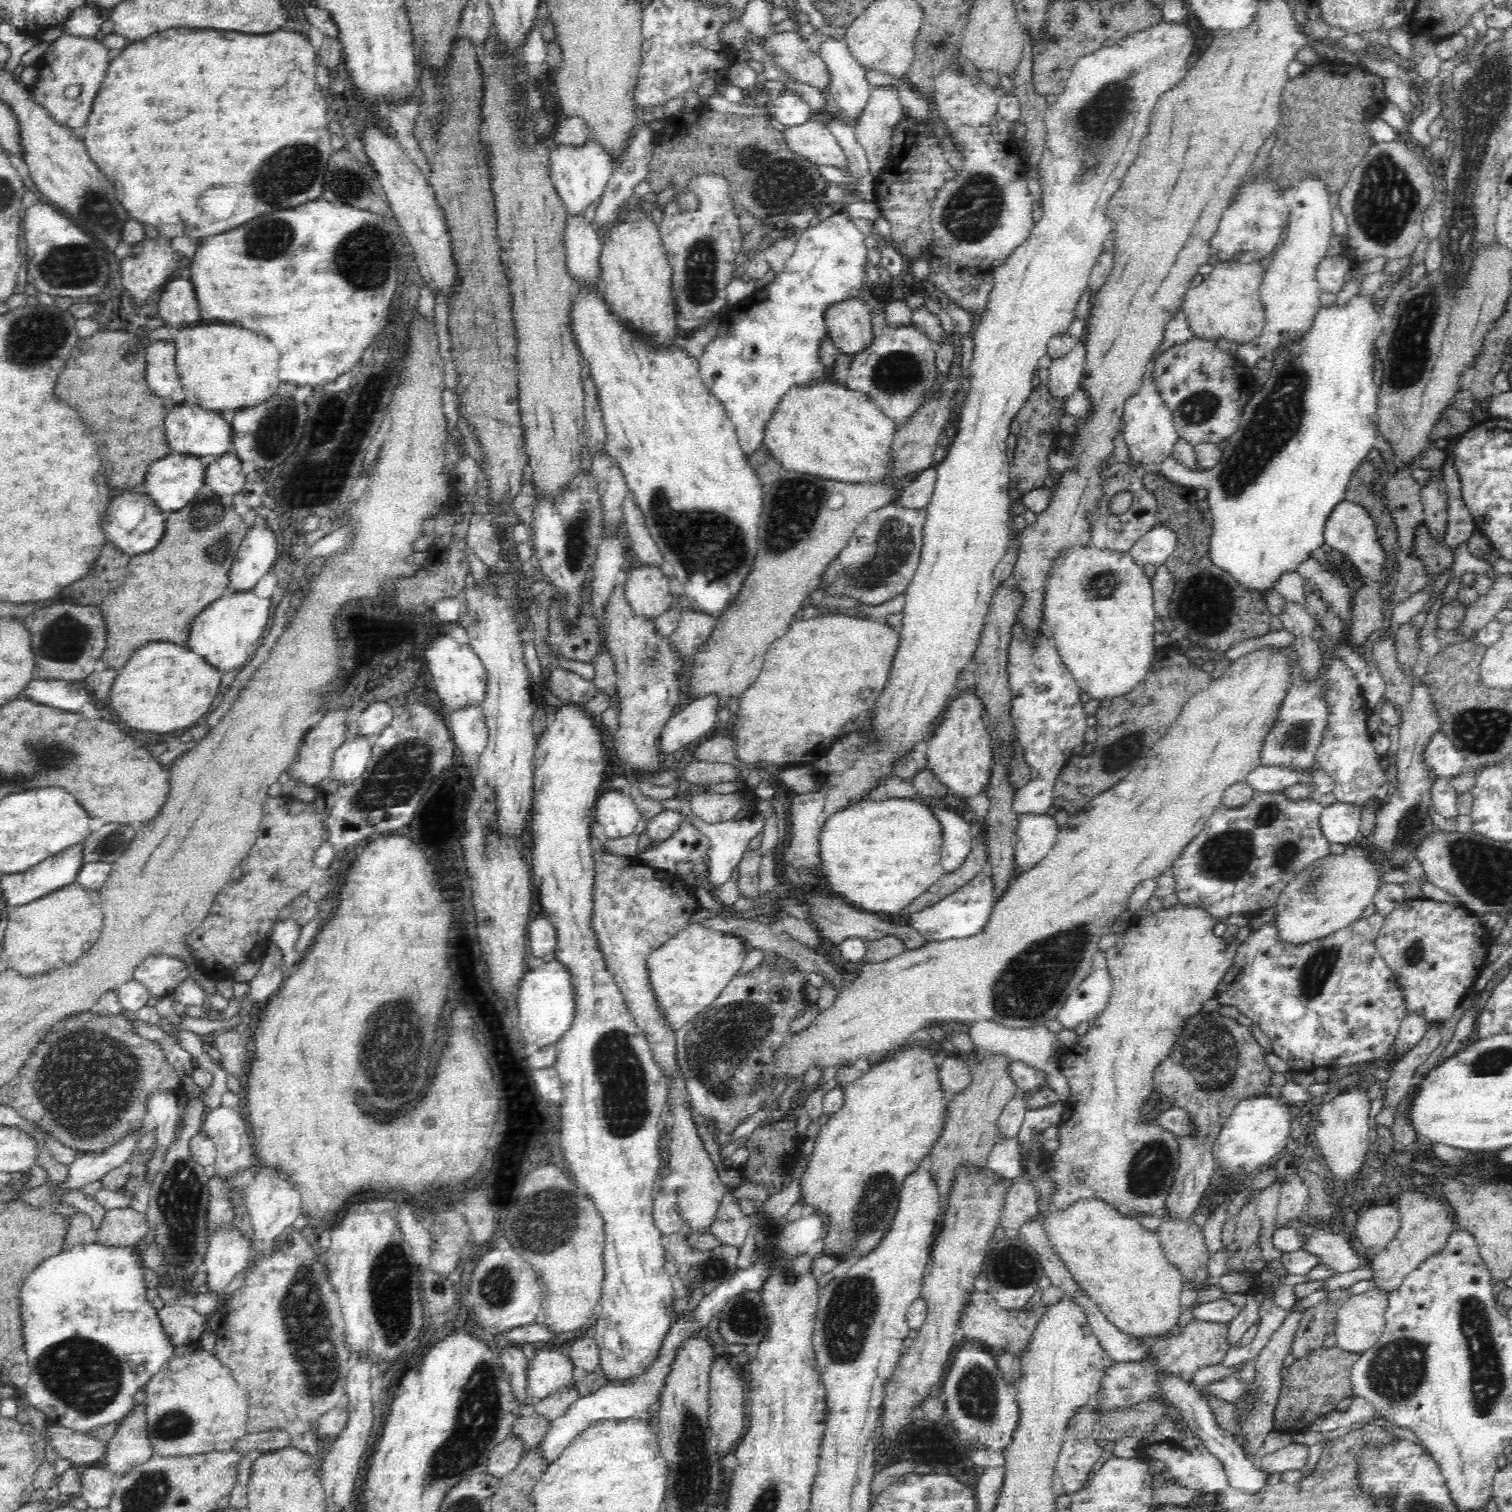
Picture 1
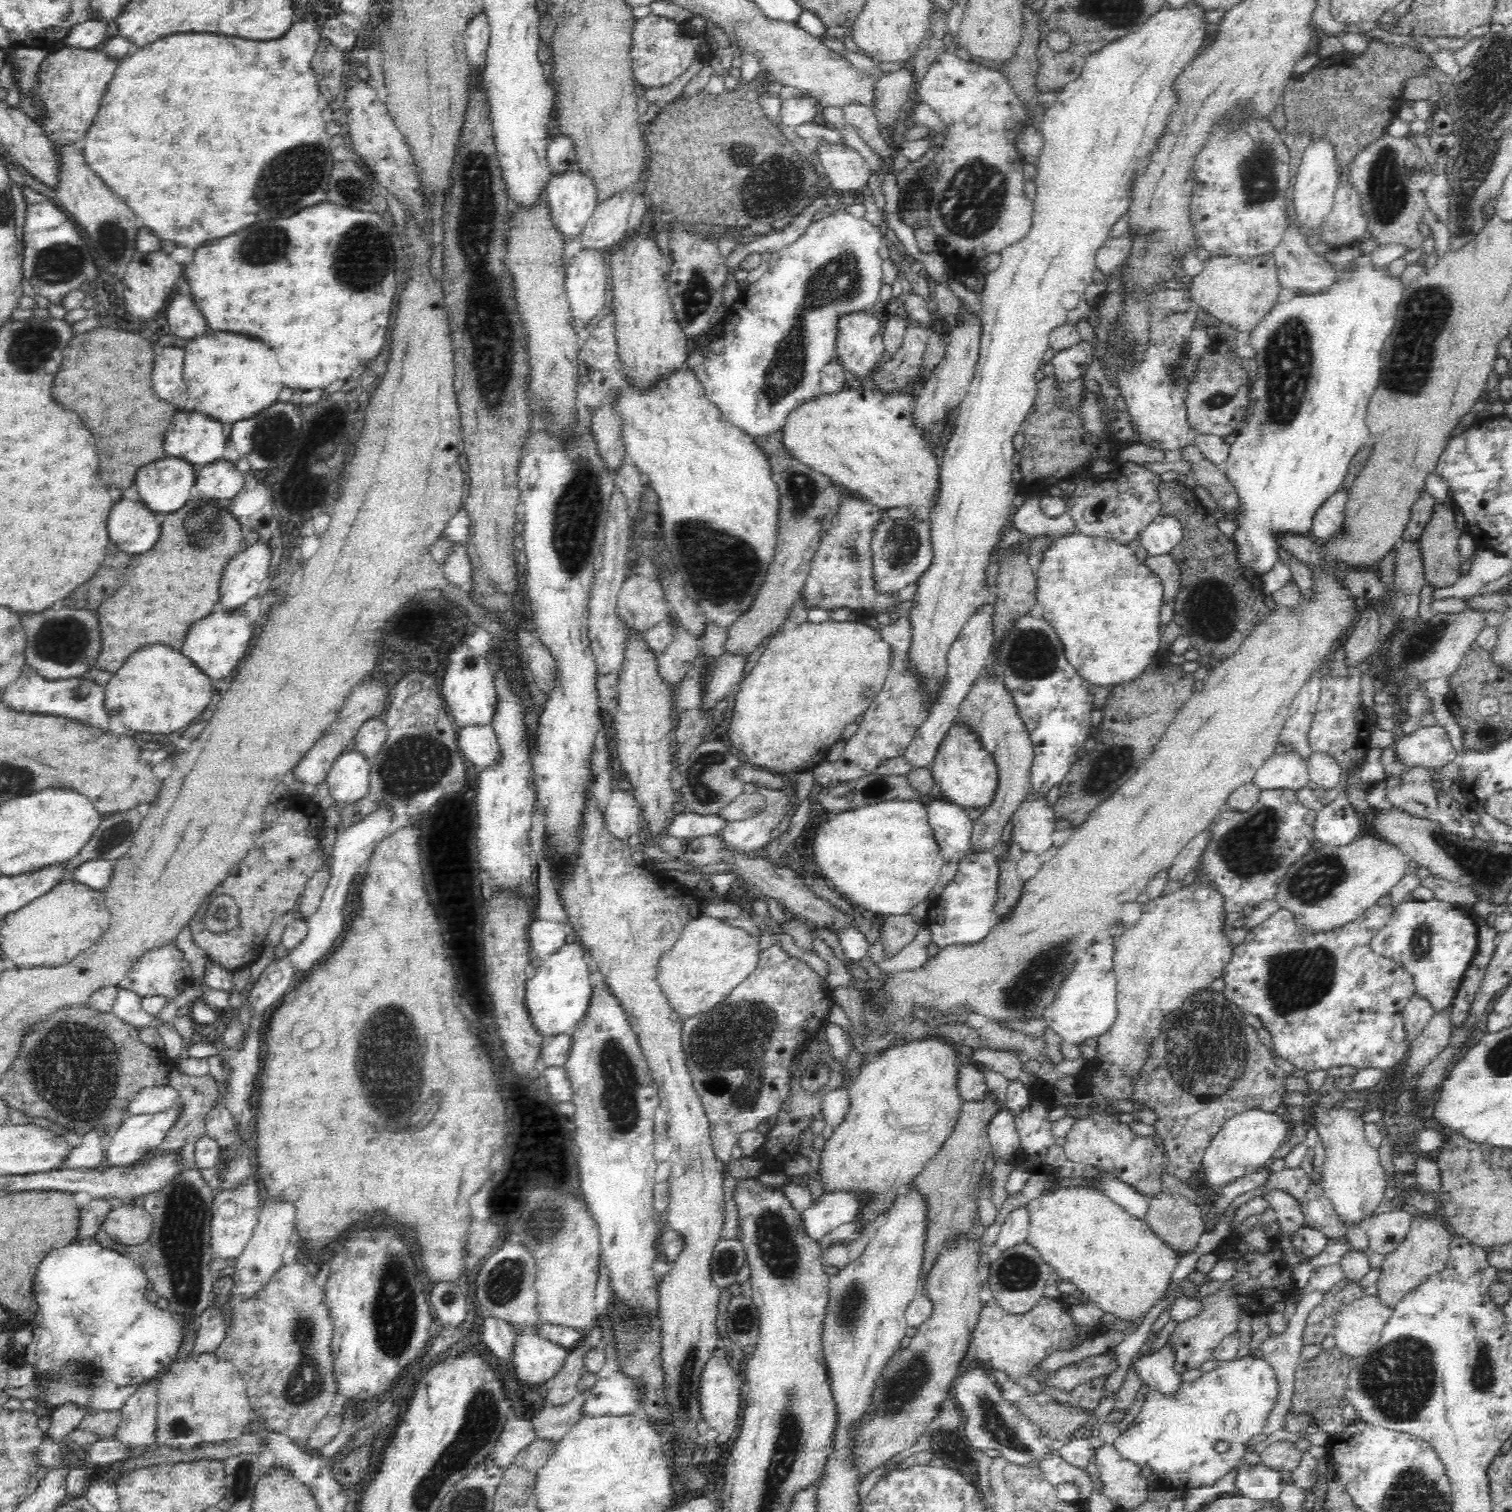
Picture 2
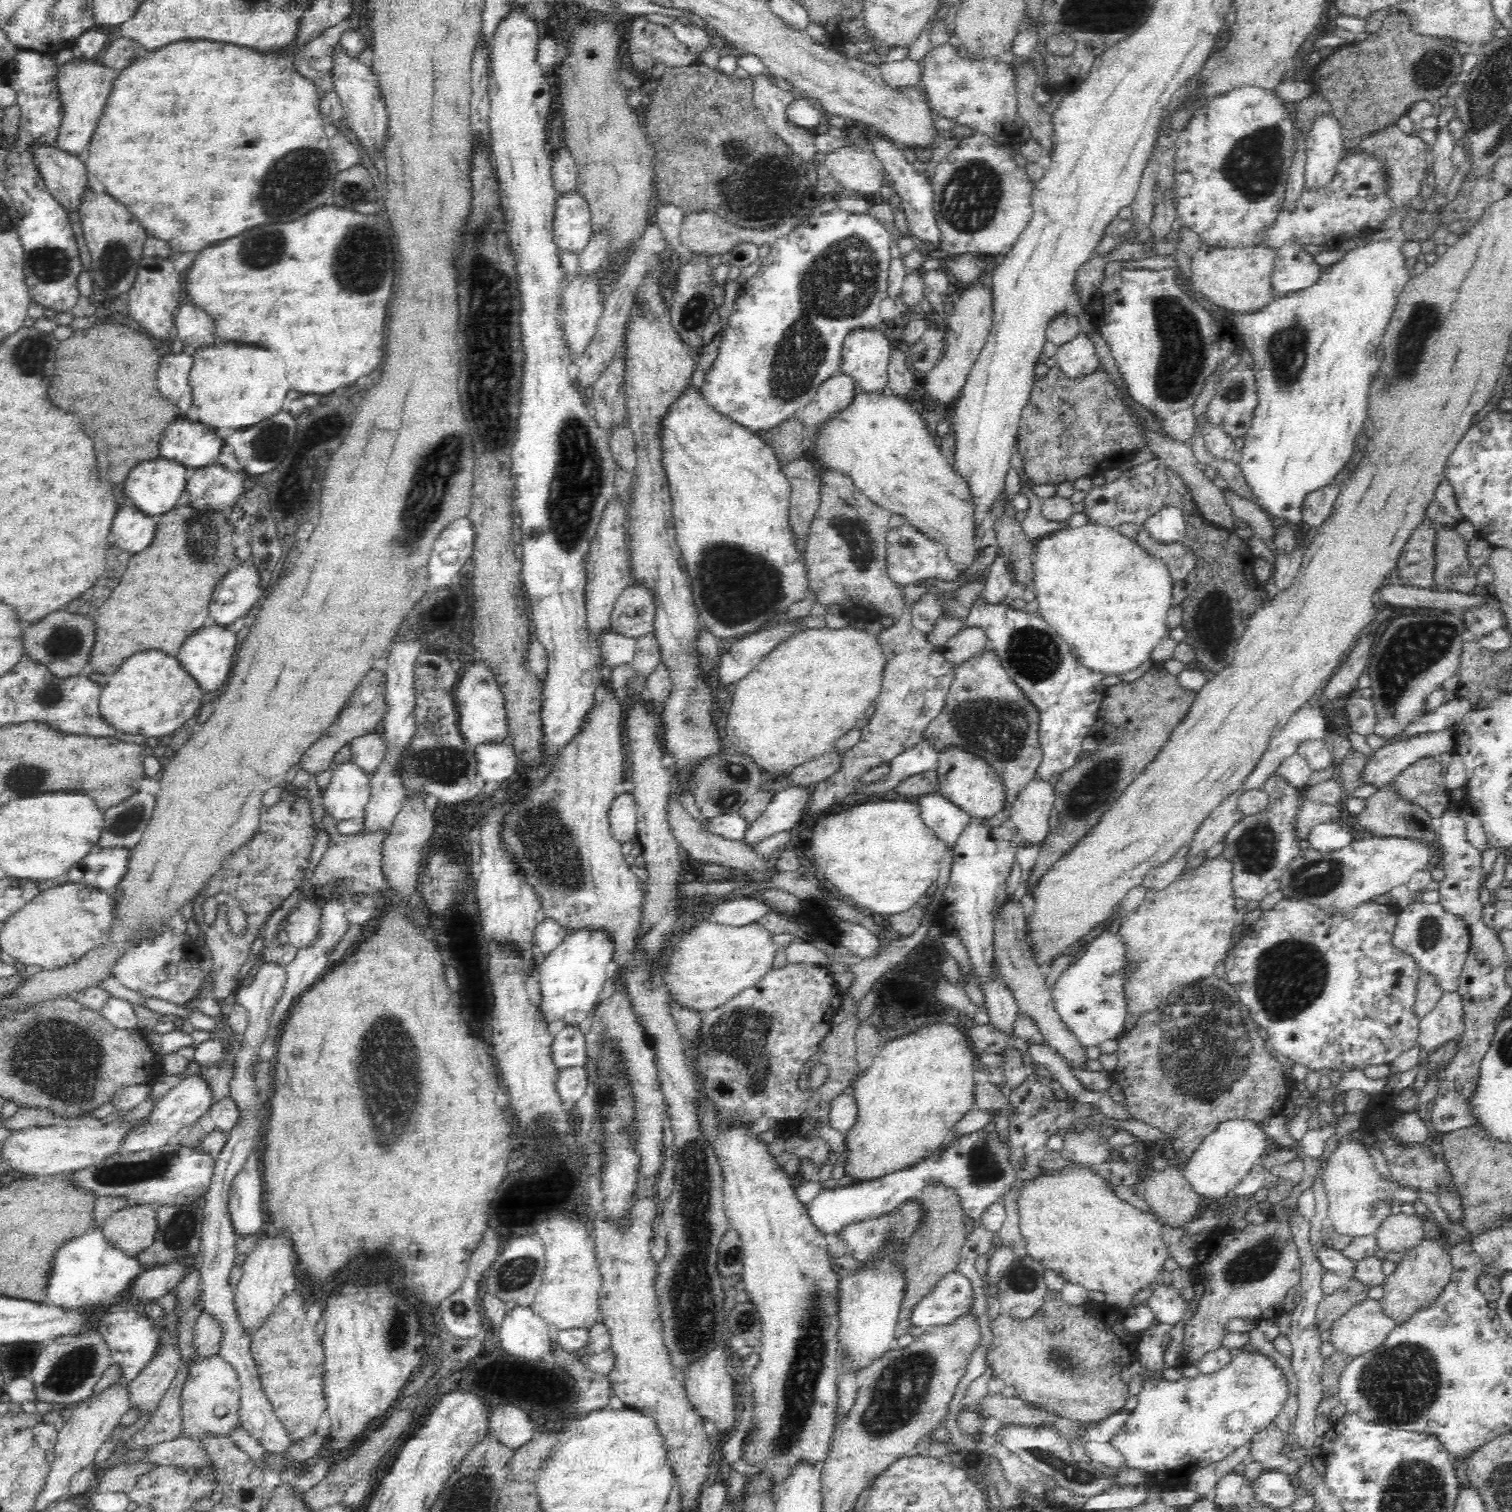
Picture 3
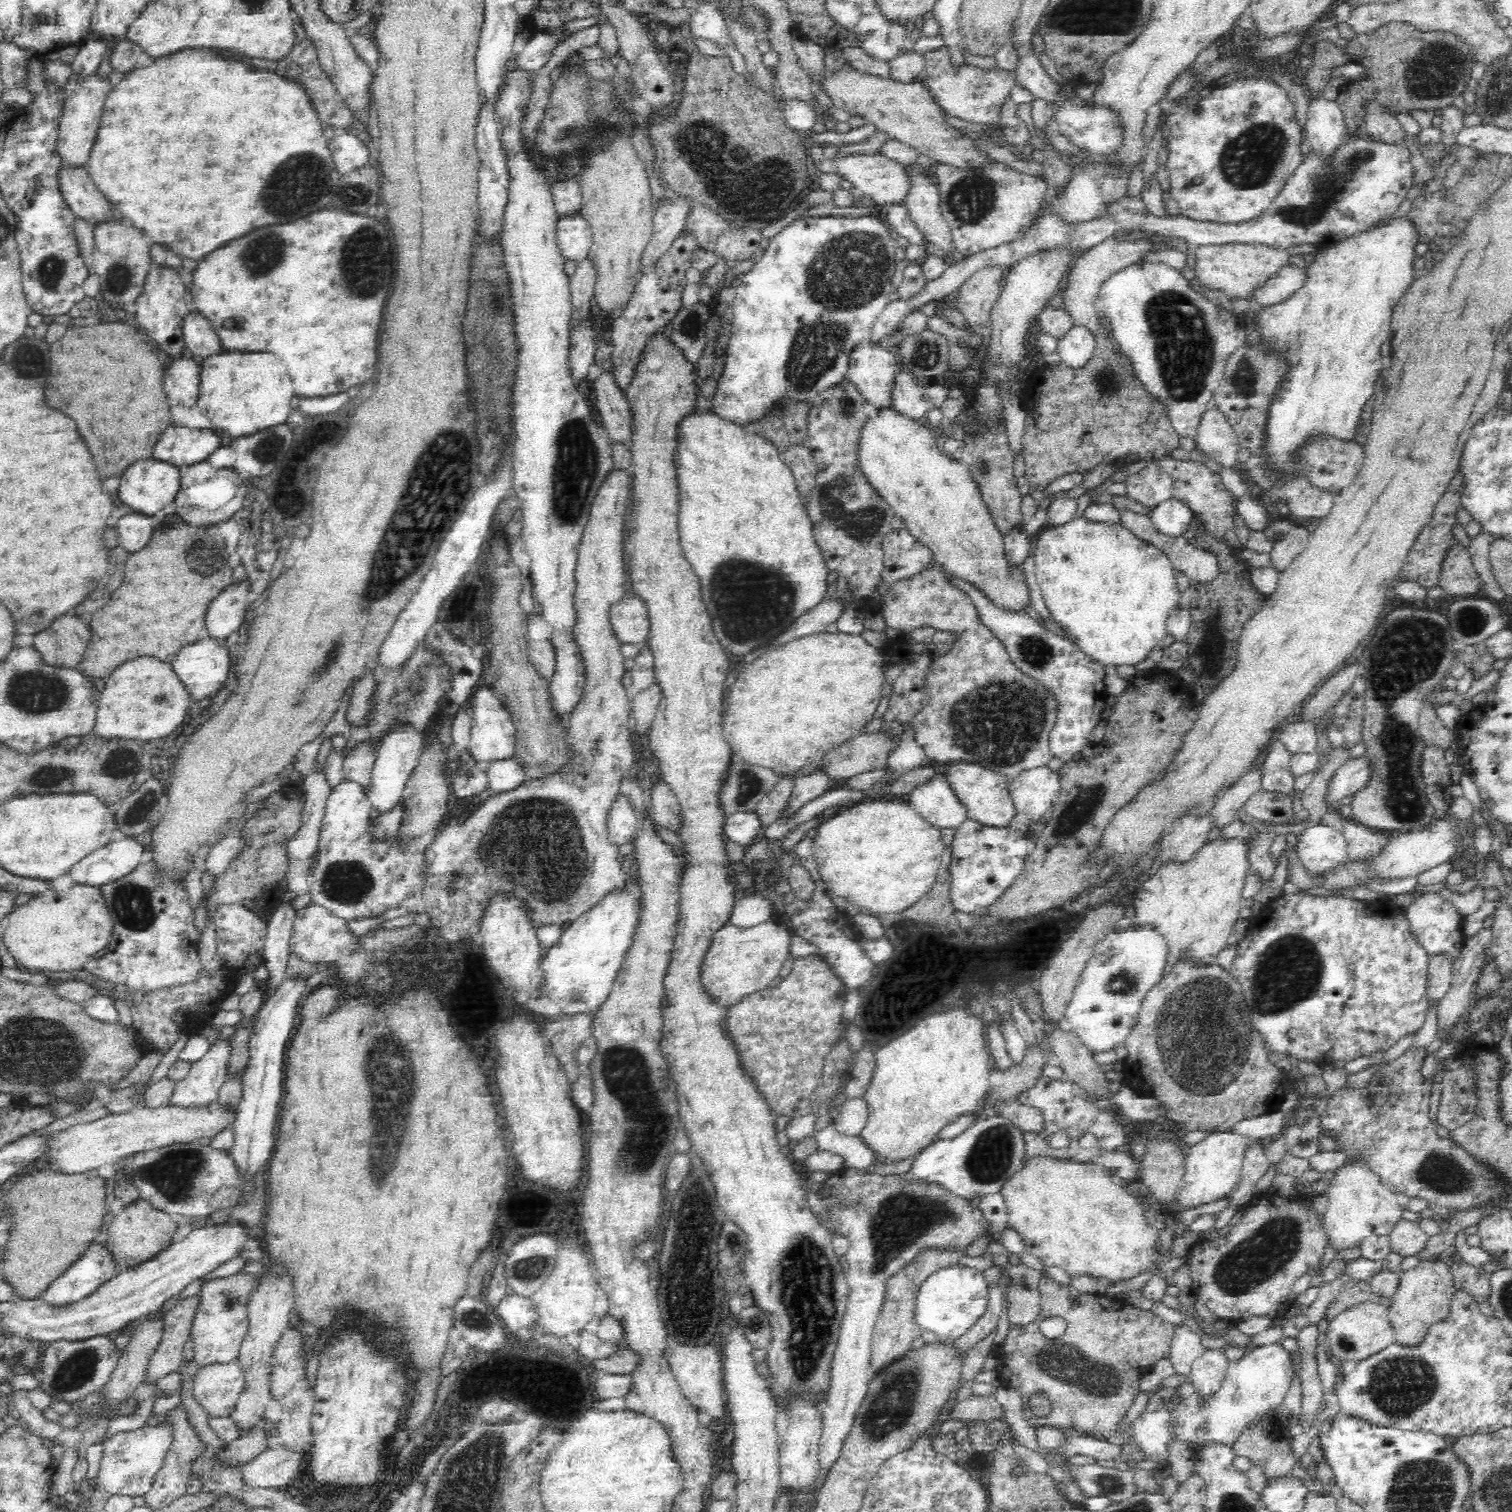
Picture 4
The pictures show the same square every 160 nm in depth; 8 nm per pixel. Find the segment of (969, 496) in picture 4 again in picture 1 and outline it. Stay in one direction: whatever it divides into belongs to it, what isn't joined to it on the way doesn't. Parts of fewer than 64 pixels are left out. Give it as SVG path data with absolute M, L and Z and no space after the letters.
M819 381L806 388L790 388L784 394L780 406L774 412L774 418L766 426L762 445L768 447L772 457L786 470L808 473L844 484L881 484L893 492L895 500L916 480L918 474L909 472L896 475L896 455L892 451L896 430L896 421L886 415L866 393L847 389L844 385Z

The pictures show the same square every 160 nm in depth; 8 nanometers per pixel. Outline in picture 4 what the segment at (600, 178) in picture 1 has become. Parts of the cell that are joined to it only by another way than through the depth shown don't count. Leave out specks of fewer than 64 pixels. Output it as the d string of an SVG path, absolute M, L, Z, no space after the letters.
M581 214L557 221L555 233L557 248L565 260L574 260L579 264L587 259L594 237L590 225L582 219Z

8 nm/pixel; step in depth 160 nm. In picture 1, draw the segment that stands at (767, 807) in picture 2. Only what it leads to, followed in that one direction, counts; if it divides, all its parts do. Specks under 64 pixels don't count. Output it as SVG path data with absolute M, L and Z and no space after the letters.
M756 812L744 819L732 819L724 822L706 823L696 815L690 816L690 823L696 830L702 833L709 840L709 849L707 850L706 862L707 862L707 875L704 884L712 892L716 888L720 888L722 884L726 883L731 876L734 868L742 860L746 850L748 850L748 844L760 836L764 832L764 824L766 824L766 818L760 816Z

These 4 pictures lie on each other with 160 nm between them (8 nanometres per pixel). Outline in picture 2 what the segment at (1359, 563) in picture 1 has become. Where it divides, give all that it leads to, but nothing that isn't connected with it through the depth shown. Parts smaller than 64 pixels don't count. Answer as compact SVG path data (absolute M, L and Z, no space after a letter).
M1340 488L1334 491L1313 512L1311 520L1311 532L1318 542L1326 540L1338 529L1341 529L1343 519L1343 508L1347 501L1347 491Z

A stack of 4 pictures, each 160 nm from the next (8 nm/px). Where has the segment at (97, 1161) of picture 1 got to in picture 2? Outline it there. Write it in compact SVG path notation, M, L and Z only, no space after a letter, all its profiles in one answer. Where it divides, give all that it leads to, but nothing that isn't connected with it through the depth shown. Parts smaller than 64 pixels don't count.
M180 1098L173 1102L173 1105L166 1110L154 1114L139 1114L124 1119L119 1127L112 1133L111 1144L105 1154L102 1165L108 1166L128 1166L144 1158L150 1150L154 1150L162 1145L167 1133L174 1127L174 1122L178 1122L178 1116L182 1112L182 1101Z

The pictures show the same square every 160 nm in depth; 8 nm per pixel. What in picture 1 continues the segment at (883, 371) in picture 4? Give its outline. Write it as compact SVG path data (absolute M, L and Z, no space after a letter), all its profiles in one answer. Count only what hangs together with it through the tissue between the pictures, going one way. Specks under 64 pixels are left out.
M862 298L834 304L825 313L829 341L847 356L858 356L874 342L873 314Z

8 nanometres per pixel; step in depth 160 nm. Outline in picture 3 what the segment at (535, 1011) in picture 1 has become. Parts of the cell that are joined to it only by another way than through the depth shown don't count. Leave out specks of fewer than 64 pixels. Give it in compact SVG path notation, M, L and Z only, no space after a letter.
M582 927L568 934L562 943L547 954L539 967L539 1008L546 1021L562 1021L570 1026L577 1026L592 1016L600 994L604 992L604 984L611 973L612 960L616 952L612 933L606 927Z

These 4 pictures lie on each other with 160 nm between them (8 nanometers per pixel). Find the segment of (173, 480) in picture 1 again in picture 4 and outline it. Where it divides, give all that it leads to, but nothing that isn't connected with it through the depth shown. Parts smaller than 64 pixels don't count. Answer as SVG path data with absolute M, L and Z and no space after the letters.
M154 458L138 460L122 474L118 496L124 504L132 508L134 513L146 513L152 516L174 500L181 485L180 479L179 470L174 468L173 464L158 462Z

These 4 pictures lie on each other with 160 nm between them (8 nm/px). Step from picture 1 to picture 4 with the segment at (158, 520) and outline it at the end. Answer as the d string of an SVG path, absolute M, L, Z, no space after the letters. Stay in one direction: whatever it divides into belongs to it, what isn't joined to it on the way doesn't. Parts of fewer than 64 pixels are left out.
M128 513L122 516L116 524L118 544L126 552L142 550L150 542L154 525L152 516L146 513Z

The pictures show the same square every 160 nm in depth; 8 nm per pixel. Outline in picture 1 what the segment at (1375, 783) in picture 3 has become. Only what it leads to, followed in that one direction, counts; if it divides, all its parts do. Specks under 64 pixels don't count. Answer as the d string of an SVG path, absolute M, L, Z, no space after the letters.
M1438 731L1424 747L1421 762L1427 770L1432 770L1438 777L1447 779L1458 776L1469 769L1469 765L1460 751L1454 746L1443 731Z

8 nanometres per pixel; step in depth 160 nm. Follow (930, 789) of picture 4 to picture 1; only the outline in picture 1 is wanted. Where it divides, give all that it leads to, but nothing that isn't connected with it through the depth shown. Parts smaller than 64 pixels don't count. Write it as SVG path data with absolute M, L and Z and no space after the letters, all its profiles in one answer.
M941 803L931 806L934 818L941 828L941 863L946 873L956 870L966 860L973 846L970 822Z

